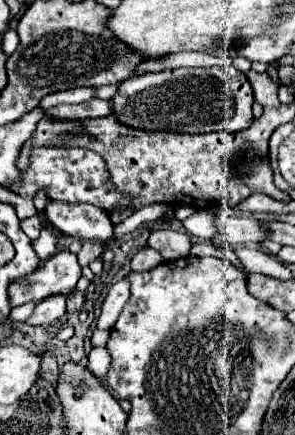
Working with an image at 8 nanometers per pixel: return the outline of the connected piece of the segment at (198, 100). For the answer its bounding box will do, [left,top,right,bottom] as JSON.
[114,66,254,132]

